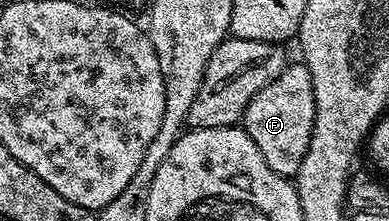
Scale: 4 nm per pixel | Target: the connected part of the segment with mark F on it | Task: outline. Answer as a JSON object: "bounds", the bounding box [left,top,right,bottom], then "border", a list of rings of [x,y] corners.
{"bounds":[240,62,315,178],"border":[[[295,62],[285,68],[271,84],[264,86],[264,90],[260,90],[252,102],[248,102],[240,124],[246,129],[248,138],[256,142],[256,150],[264,154],[264,162],[268,162],[276,174],[294,178],[300,170],[300,162],[304,162],[304,154],[312,138],[315,114],[312,78],[305,64]]]}

